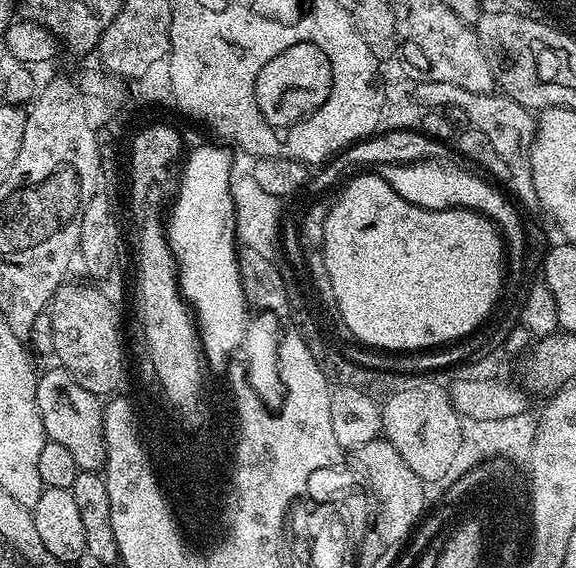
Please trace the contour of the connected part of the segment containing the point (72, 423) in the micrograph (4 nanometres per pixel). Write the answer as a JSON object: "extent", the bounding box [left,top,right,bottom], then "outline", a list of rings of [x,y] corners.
{"extent":[36,366,106,472],"outline":[[[54,366],[51,372],[37,377],[36,406],[43,419],[46,439],[60,442],[76,458],[76,466],[84,472],[97,472],[106,463],[106,443],[104,442],[103,401],[94,396],[76,378],[66,373],[61,366]]]}

